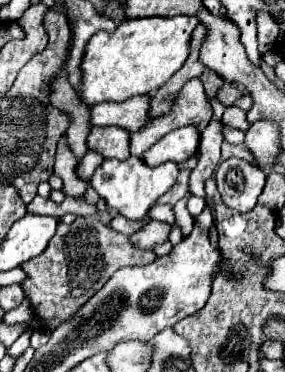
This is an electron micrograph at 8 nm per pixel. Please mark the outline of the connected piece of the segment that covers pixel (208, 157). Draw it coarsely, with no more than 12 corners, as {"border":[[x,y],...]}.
{"border":[[223,105],[201,133],[201,157],[191,173],[191,191],[205,197],[205,179],[219,165]]}

